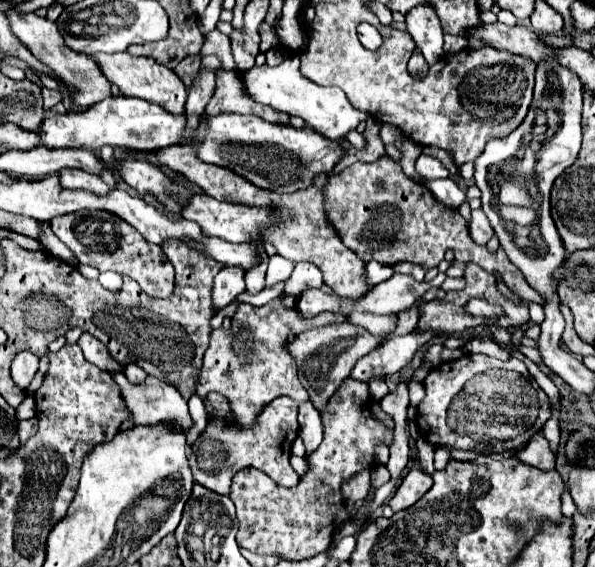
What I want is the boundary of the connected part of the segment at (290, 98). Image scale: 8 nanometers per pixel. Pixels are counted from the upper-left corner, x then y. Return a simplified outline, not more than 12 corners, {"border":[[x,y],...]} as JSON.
{"border":[[298,57],[252,67],[258,103],[334,141],[368,117],[342,89],[302,77]]}

